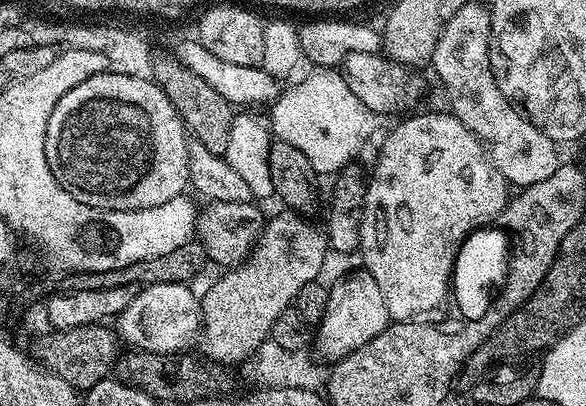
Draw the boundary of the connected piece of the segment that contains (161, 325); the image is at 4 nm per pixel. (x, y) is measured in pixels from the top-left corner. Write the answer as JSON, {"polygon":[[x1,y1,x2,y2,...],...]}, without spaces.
{"polygon":[[177,282,151,283,140,288,133,301,117,316,115,329,120,340,133,345,136,350,157,352,159,355,177,355,191,348,189,346,193,347,202,332,202,304,198,294,195,295,191,289,188,284]]}

